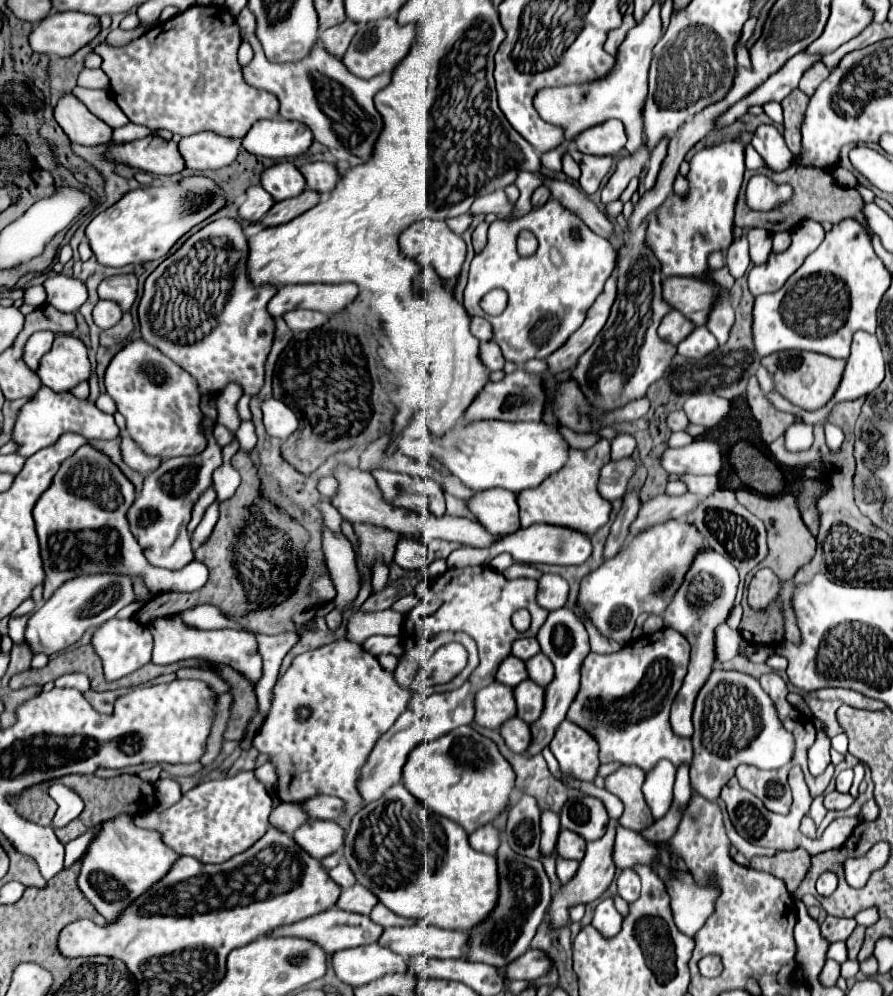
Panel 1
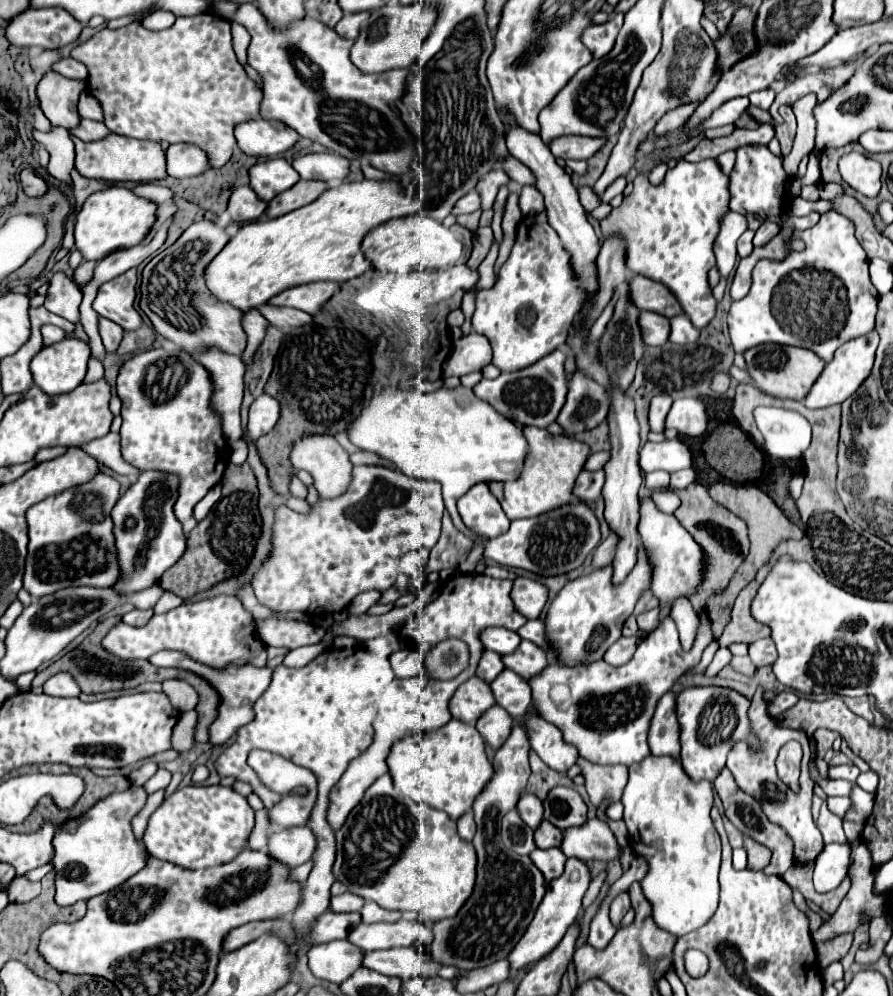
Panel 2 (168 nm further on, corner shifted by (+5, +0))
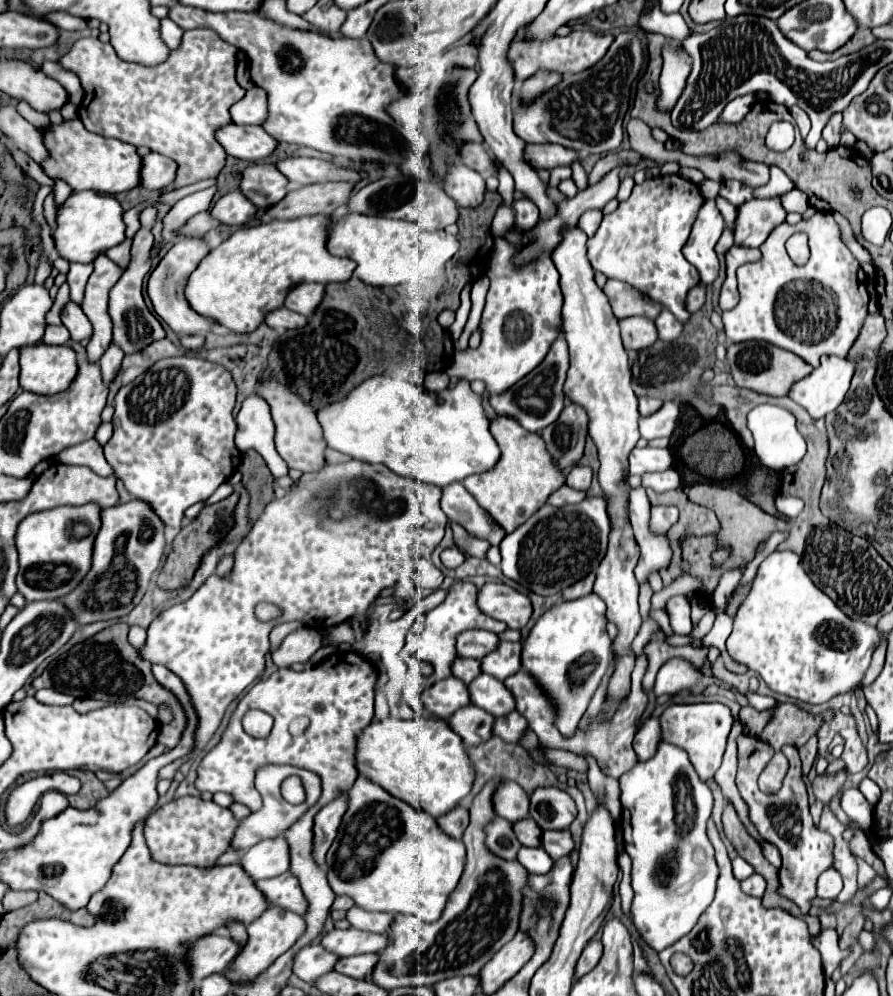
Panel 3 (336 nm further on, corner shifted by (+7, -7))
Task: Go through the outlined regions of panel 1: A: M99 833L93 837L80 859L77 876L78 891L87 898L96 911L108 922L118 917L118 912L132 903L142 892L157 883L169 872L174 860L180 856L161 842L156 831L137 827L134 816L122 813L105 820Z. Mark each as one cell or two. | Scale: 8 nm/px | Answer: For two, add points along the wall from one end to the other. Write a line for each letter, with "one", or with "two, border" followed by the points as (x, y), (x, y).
A: one

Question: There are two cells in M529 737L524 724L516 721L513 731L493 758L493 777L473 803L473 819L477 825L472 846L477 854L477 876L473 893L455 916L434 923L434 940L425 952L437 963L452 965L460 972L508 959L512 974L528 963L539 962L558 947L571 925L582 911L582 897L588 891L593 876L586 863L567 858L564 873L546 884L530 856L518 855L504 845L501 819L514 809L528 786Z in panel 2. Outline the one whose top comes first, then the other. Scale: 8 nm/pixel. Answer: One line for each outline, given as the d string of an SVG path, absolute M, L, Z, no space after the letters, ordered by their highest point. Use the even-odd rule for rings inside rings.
M516 721L513 731L493 758L493 777L473 803L473 819L477 825L472 846L477 854L477 876L473 893L455 916L434 923L434 940L425 952L437 963L452 965L460 972L476 970L506 959L532 922L537 907L544 899L546 880L530 856L518 855L504 845L501 819L514 809L528 786L529 737L524 724Z
M567 858L564 873L547 884L544 899L537 907L536 914L533 915L532 922L528 924L528 929L521 936L520 941L507 957L512 974L516 974L519 968L528 963L539 962L539 959L546 957L550 951L558 947L571 925L576 925L575 921L582 911L582 897L588 891L593 876L586 863L578 858Z

